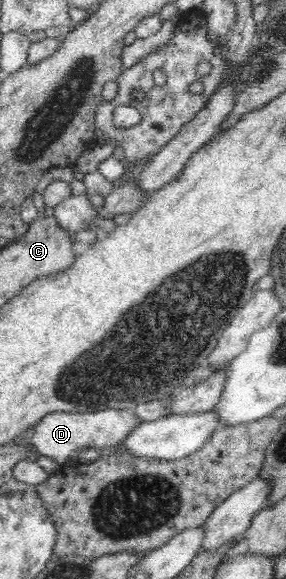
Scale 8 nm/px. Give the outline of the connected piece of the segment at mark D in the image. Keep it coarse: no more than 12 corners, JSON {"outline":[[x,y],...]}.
{"outline":[[132,409],[53,412],[30,442],[61,466],[114,452],[144,421]]}

